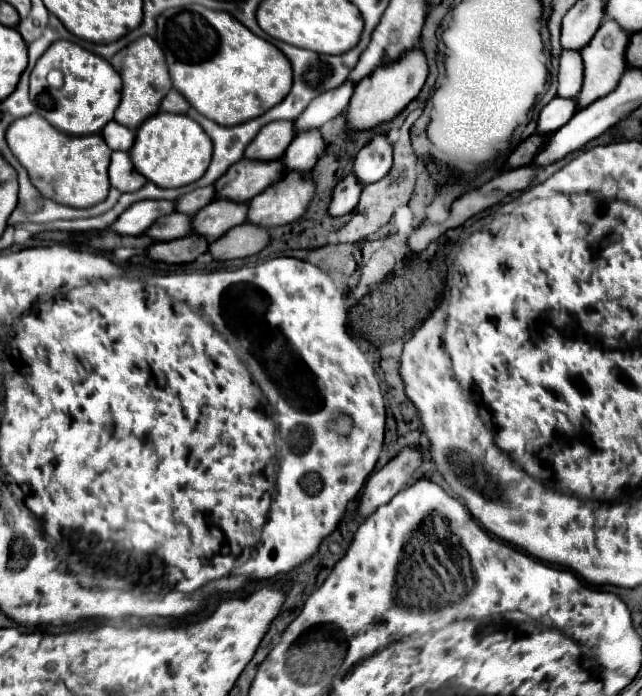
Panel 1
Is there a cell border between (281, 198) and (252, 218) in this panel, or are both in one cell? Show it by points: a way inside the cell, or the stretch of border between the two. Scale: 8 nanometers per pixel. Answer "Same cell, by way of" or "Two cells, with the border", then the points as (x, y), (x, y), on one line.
Same cell, by way of (268, 210)

